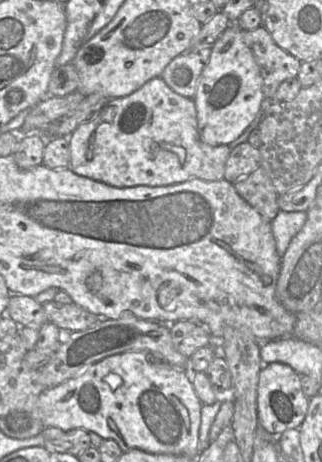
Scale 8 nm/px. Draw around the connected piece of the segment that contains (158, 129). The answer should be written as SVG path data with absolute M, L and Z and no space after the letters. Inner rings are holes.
M160 77L135 92L109 102L69 136L69 168L77 175L113 187L165 186L190 178L204 181L224 179L231 148L204 143L198 132L193 99L174 92Z

